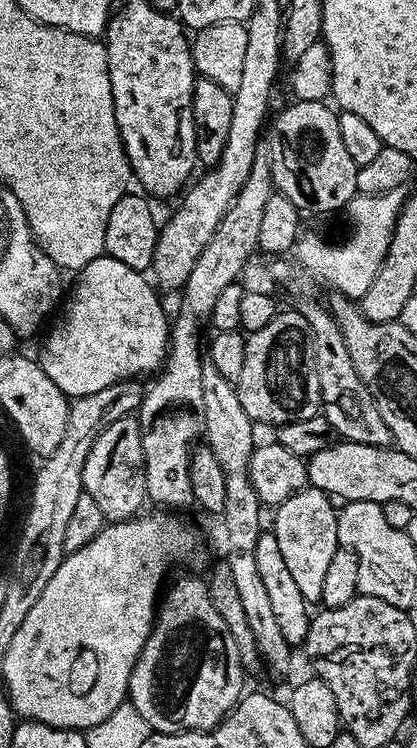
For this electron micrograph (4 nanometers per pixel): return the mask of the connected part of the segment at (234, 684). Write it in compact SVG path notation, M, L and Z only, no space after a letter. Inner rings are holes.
M184 576L170 588L171 584L163 593L152 632L130 674L127 699L156 732L207 732L239 702L245 691L246 673L240 665L238 646L234 646L226 622L222 622L222 614L210 602L207 583L196 576Z

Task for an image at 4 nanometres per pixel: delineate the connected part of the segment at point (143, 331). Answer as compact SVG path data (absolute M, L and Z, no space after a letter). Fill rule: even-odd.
M107 254L91 260L85 268L79 269L77 276L80 277L76 285L70 288L72 301L63 305L64 313L62 308L56 329L45 338L40 348L38 362L46 378L50 378L50 382L54 382L54 386L58 386L58 390L62 390L65 396L75 398L106 390L106 386L117 384L119 380L143 377L143 372L155 373L168 355L170 316L164 313L156 297L157 289L153 281L145 273L130 270L130 266Z

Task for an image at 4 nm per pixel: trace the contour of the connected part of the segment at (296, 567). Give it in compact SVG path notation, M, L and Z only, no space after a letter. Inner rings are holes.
M305 486L275 509L276 521L270 524L270 531L278 538L282 558L298 585L298 591L312 606L320 604L326 569L329 568L336 549L341 547L336 521L338 512L335 507L332 509L331 503L333 501L327 492Z

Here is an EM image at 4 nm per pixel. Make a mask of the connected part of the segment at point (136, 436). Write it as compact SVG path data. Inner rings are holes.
M135 415L118 418L118 422L110 422L102 434L98 434L98 442L90 446L90 454L86 458L86 466L82 470L84 492L94 498L94 502L102 509L105 521L131 520L146 504L146 470L142 454L142 434L140 422Z

